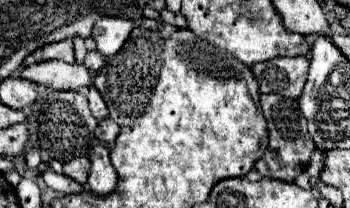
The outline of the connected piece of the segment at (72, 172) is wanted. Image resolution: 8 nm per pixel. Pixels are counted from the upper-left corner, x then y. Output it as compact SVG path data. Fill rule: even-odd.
M78 156L78 158L72 158L70 162L64 164L64 174L70 176L72 180L80 182L80 184L86 184L86 180L88 180L88 170L90 170L90 160L88 160L88 156Z

